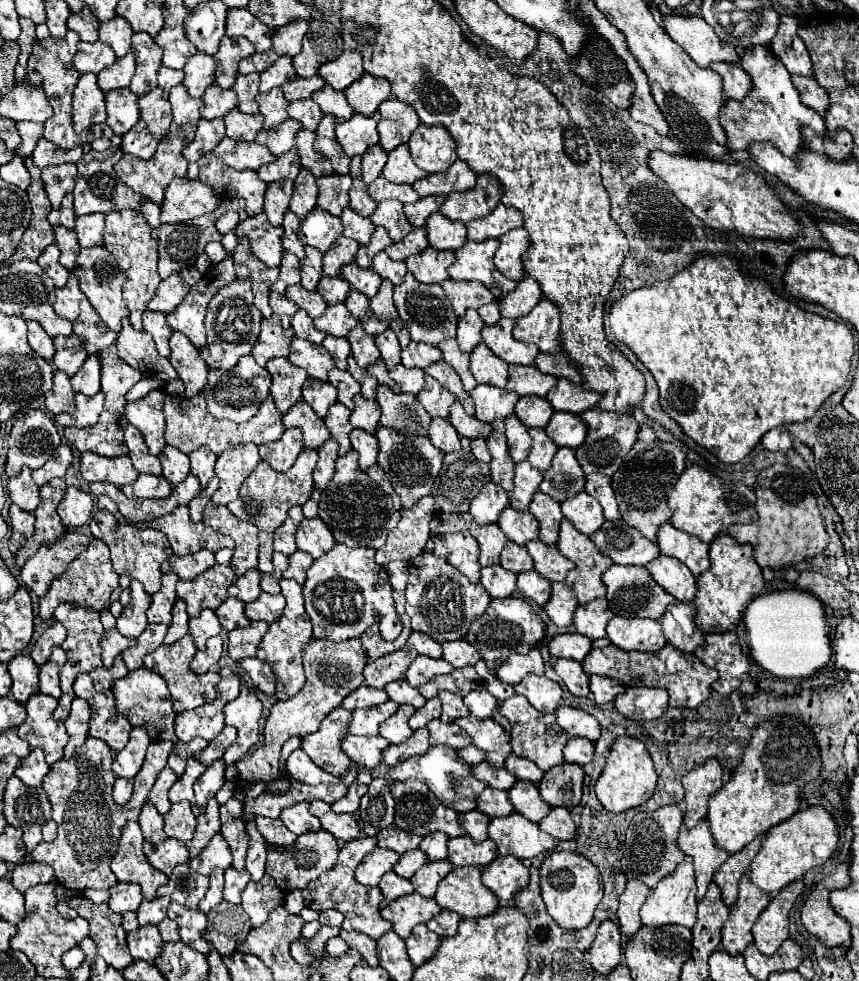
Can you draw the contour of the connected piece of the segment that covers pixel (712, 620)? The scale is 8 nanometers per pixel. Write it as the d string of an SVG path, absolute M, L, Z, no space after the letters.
M720 533L710 543L710 569L696 577L696 585L696 625L702 633L718 633L736 629L752 597L762 591L764 579L758 563L754 561L752 547L736 543L728 533Z

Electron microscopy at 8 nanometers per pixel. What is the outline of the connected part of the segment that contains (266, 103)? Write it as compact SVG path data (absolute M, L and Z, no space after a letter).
M272 89L270 93L258 93L256 101L260 105L260 113L264 115L264 129L274 129L284 119L288 119L286 107L290 103L284 99L282 89Z

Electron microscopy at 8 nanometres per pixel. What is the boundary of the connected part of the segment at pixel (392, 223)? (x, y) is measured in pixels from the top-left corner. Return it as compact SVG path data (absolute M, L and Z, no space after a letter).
M388 199L388 201L378 203L378 209L372 213L370 219L372 219L374 225L386 227L388 233L390 233L390 239L392 239L394 243L402 241L402 239L412 231L412 225L410 225L408 219L404 217L402 203L396 201L396 199Z

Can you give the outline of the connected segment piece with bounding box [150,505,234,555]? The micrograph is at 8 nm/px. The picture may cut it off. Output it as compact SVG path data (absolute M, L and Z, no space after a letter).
M178 505L170 515L152 521L150 527L168 535L172 551L176 555L196 553L200 549L216 551L222 547L234 547L234 541L230 537L214 533L204 523L192 523L188 515L188 505Z

